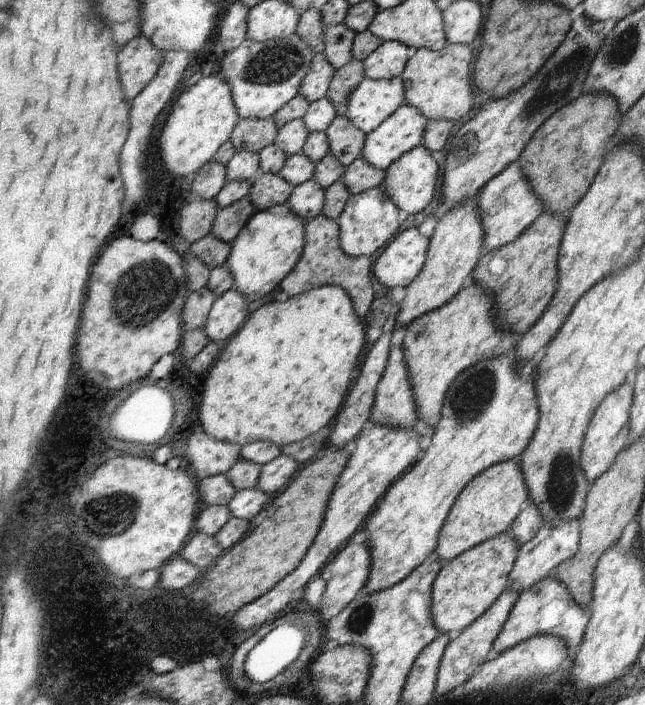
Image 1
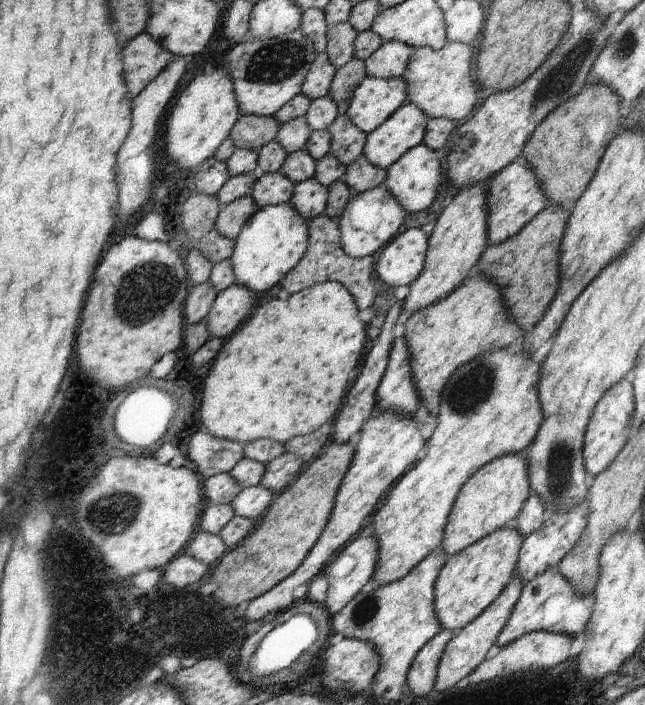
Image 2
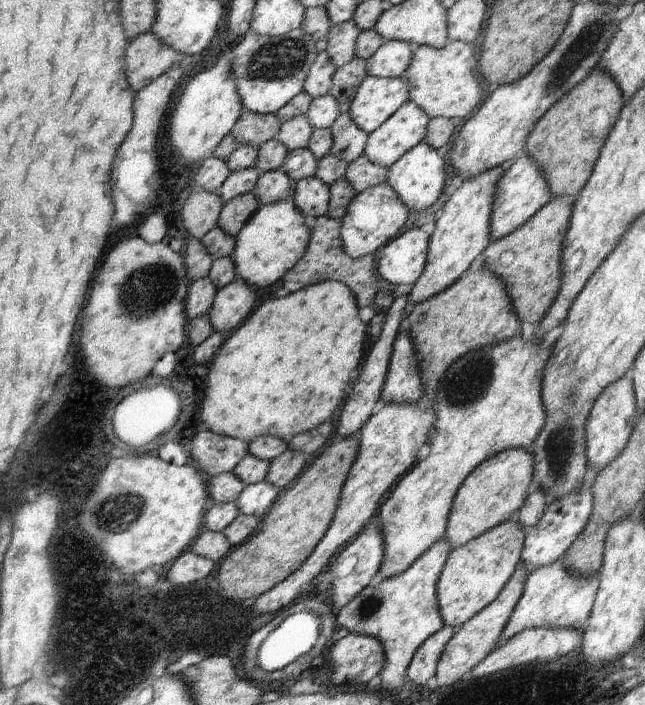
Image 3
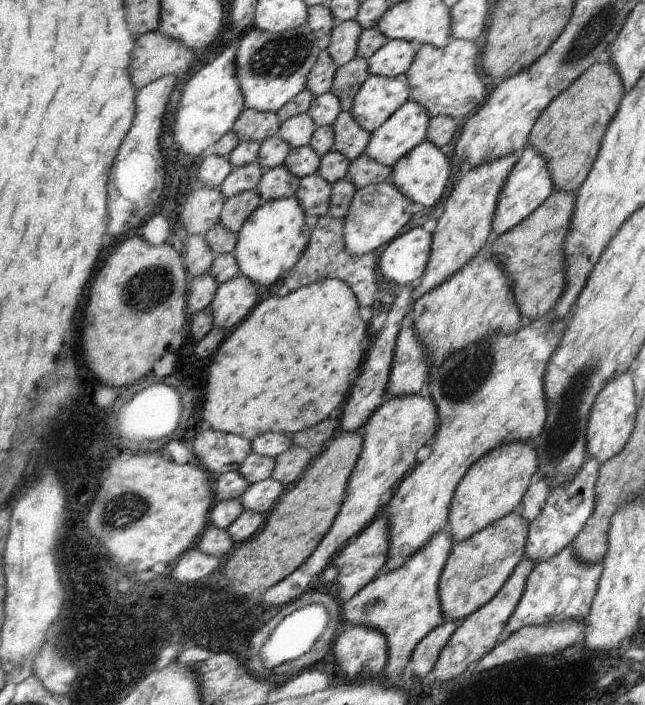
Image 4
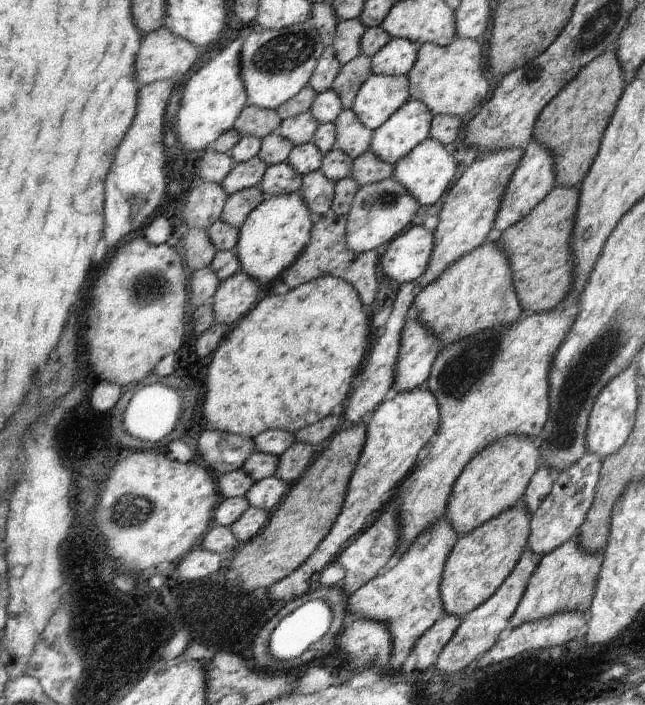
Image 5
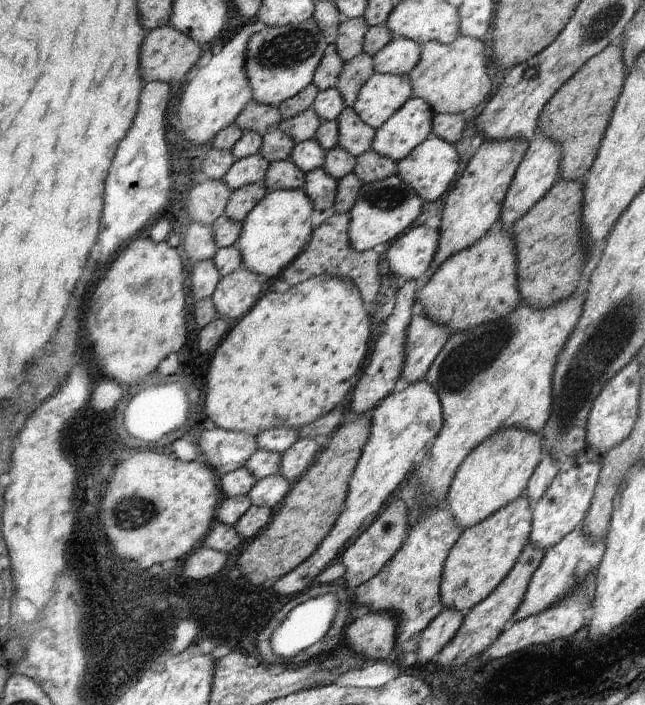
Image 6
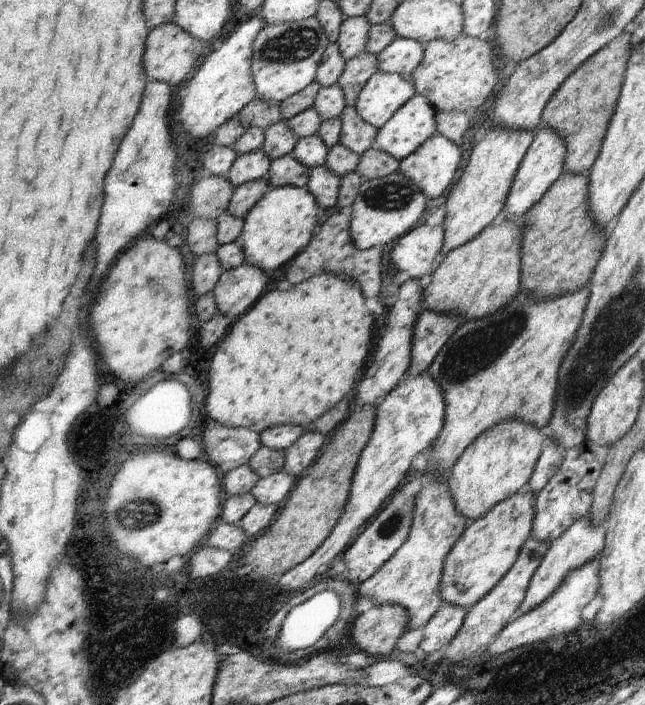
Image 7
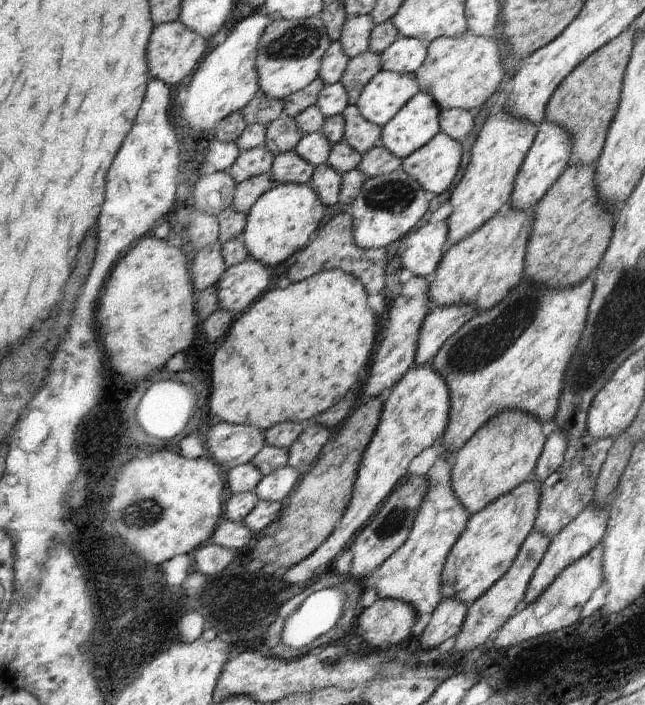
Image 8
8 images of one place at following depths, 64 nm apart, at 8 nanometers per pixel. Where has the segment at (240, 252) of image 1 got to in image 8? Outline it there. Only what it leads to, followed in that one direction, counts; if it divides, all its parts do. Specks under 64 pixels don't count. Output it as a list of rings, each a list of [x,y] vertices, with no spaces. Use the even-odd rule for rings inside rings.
[[[296,183],[277,184],[272,190],[260,195],[247,215],[247,221],[240,239],[247,253],[267,267],[286,262],[292,254],[308,246],[310,236],[316,233],[320,220],[324,218],[327,206],[318,198],[310,185]]]

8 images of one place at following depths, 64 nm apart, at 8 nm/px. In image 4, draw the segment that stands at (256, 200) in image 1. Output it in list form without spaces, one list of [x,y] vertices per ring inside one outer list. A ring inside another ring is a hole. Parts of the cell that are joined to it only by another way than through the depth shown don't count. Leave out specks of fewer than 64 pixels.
[[[274,167],[264,171],[256,192],[266,201],[294,197],[300,184],[286,167]]]

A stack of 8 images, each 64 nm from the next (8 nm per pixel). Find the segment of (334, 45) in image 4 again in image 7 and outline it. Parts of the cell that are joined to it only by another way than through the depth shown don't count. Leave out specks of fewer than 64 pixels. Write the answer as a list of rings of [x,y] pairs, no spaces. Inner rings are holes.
[[[366,16],[347,17],[339,28],[337,40],[340,54],[350,60],[366,51],[367,38],[372,25]]]

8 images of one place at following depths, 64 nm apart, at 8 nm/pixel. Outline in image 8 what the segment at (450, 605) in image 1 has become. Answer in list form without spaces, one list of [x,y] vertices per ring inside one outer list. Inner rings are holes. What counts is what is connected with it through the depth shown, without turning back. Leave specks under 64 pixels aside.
[[[530,478],[469,518],[445,560],[441,588],[444,597],[470,605],[510,570],[520,545],[533,530],[541,484]]]

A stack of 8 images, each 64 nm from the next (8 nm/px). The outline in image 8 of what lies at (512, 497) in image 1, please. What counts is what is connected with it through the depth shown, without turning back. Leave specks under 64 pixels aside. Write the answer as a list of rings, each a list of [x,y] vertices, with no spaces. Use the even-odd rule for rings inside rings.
[[[504,411],[492,417],[485,425],[469,438],[464,446],[461,446],[454,454],[451,468],[451,487],[468,511],[470,516],[479,513],[491,502],[501,496],[512,492],[520,483],[530,480],[538,458],[540,458],[543,446],[547,438],[542,433],[542,424],[528,413],[518,411]]]

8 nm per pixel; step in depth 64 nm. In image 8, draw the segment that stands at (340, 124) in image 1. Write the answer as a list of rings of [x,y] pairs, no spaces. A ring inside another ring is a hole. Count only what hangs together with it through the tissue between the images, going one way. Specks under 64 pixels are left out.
[[[348,105],[341,115],[345,120],[343,141],[363,155],[372,147],[380,147],[382,127],[368,122],[356,105]]]

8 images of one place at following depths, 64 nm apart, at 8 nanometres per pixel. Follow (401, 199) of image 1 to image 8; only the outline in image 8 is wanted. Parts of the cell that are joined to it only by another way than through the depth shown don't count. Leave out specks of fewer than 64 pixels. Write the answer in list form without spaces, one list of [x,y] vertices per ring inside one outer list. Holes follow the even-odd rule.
[[[440,131],[430,142],[403,158],[401,168],[434,196],[444,193],[460,170],[461,142]]]

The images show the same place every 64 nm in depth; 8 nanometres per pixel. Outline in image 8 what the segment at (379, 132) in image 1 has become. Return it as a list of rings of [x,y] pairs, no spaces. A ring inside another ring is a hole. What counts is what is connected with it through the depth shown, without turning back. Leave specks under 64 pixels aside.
[[[416,93],[416,96],[382,127],[381,146],[398,158],[406,158],[441,131],[440,111],[441,108],[428,93]]]

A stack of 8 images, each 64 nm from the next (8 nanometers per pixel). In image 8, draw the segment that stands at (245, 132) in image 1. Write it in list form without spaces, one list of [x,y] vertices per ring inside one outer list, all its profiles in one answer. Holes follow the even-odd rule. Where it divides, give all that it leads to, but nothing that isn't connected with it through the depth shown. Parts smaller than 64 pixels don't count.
[[[259,90],[254,98],[240,111],[247,125],[267,126],[284,114],[284,106],[283,101],[267,97]]]

